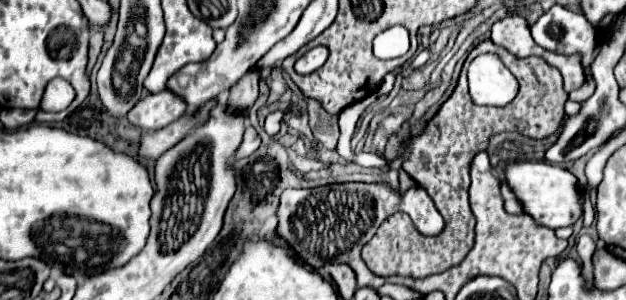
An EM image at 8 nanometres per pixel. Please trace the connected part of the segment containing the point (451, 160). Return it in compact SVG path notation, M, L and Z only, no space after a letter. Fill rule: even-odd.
M480 42L476 50L468 54L452 96L440 106L440 110L434 114L434 118L424 126L420 134L410 136L410 140L404 142L404 154L406 154L404 164L414 164L412 166L414 170L410 170L410 174L418 182L418 186L422 186L428 192L428 196L434 200L436 210L446 220L446 228L438 236L426 237L412 226L408 218L404 220L404 216L392 216L378 228L376 236L362 250L362 258L368 262L368 268L378 276L396 274L396 276L422 278L458 266L474 246L476 218L468 204L470 164L474 160L474 154L486 150L490 138L500 132L520 132L528 138L552 136L564 122L566 100L568 100L568 92L562 88L560 72L548 66L544 58L538 56L516 58L506 48L494 42ZM482 52L498 54L502 62L508 66L508 70L520 82L518 96L502 108L478 106L472 102L468 94L466 68L470 60ZM394 234L406 234L406 248L402 248L402 236L394 236Z

